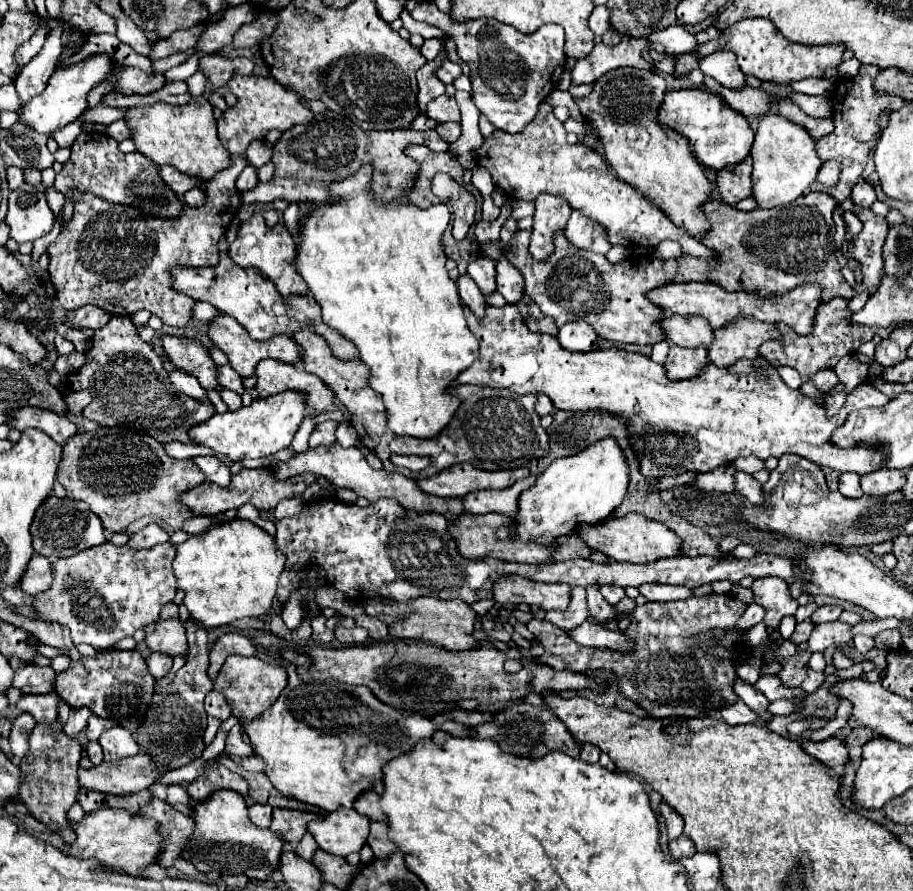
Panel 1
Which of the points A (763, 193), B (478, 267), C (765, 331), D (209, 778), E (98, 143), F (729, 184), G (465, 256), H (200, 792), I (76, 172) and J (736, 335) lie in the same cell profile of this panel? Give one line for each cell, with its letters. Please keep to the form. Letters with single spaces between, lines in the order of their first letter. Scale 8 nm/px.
A
B
C J
D H
E I
F
G

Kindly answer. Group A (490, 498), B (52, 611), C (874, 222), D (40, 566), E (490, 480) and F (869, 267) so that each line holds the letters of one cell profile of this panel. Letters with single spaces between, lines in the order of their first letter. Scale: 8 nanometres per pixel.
A
B
C F
D
E

